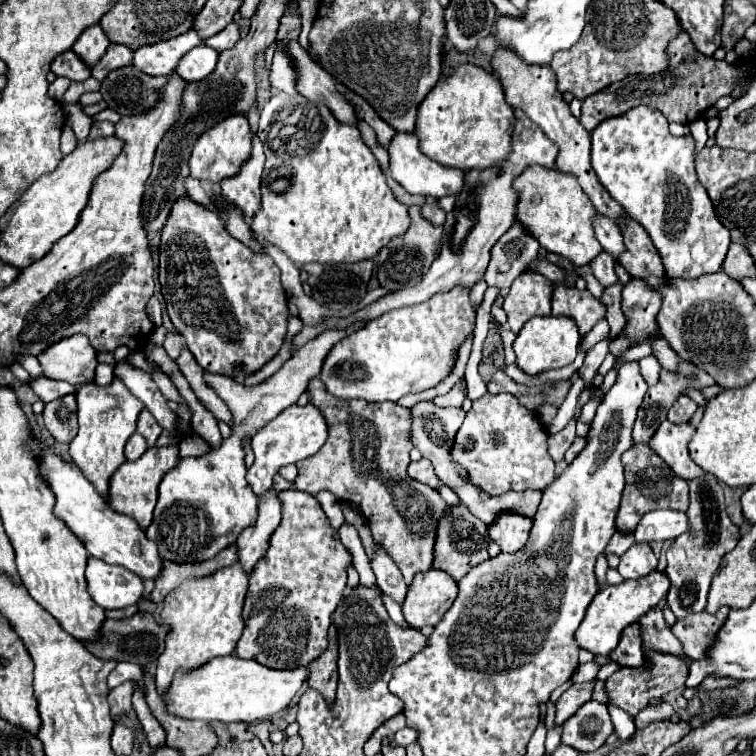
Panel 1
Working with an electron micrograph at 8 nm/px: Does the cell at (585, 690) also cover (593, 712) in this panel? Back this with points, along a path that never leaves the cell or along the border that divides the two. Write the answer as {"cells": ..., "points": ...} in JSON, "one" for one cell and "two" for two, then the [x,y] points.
{"cells":"two","points":[[562,726],[572,715],[576,714],[576,711],[584,703],[589,703],[593,700]]}

